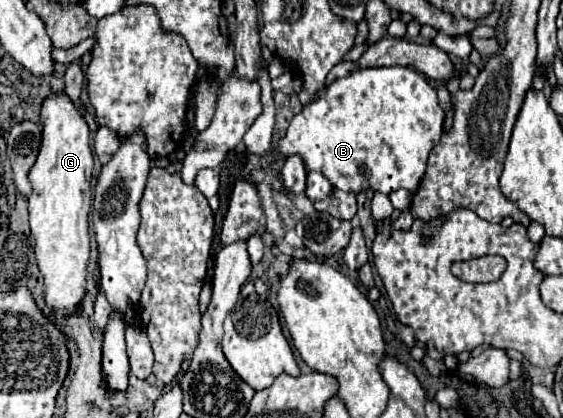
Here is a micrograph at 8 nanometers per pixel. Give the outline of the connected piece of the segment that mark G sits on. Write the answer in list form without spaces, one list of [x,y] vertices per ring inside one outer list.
[[[52,92],[44,98],[40,108],[42,144],[36,162],[30,170],[32,194],[28,198],[30,230],[36,240],[34,254],[38,268],[44,274],[46,302],[56,314],[68,316],[84,296],[86,262],[90,254],[88,212],[92,204],[90,176],[94,156],[90,150],[90,128],[84,112],[66,92]]]

